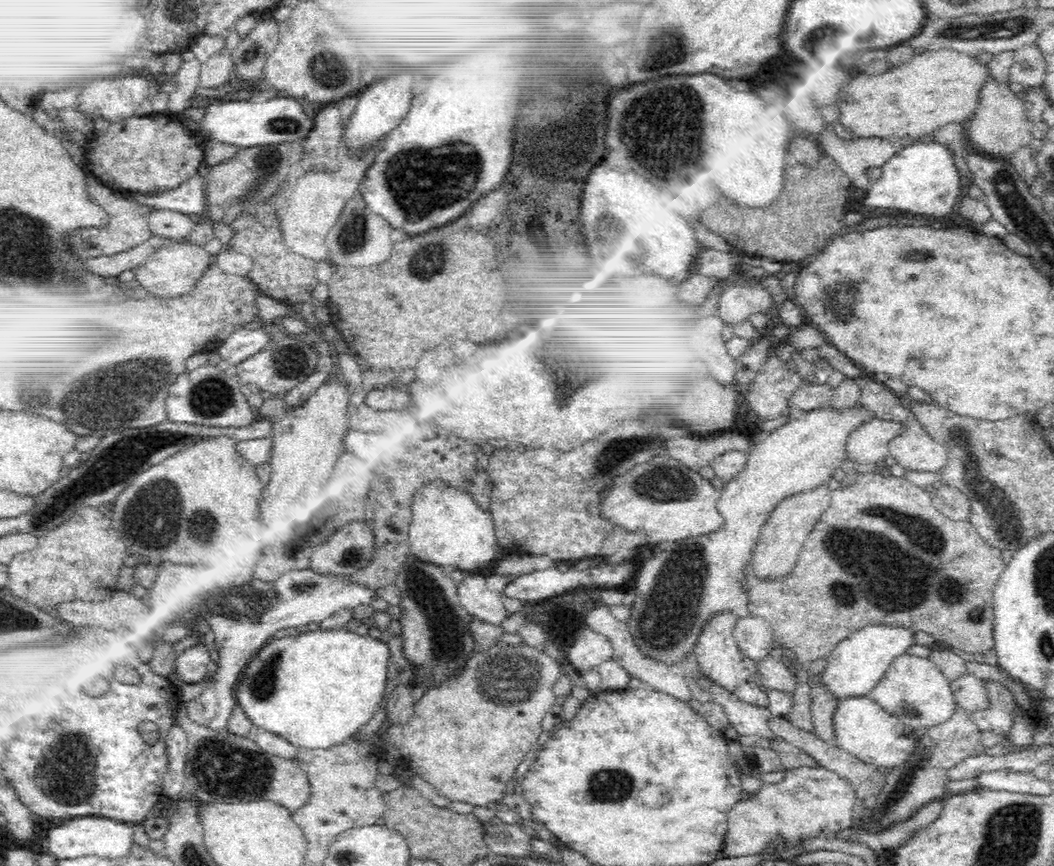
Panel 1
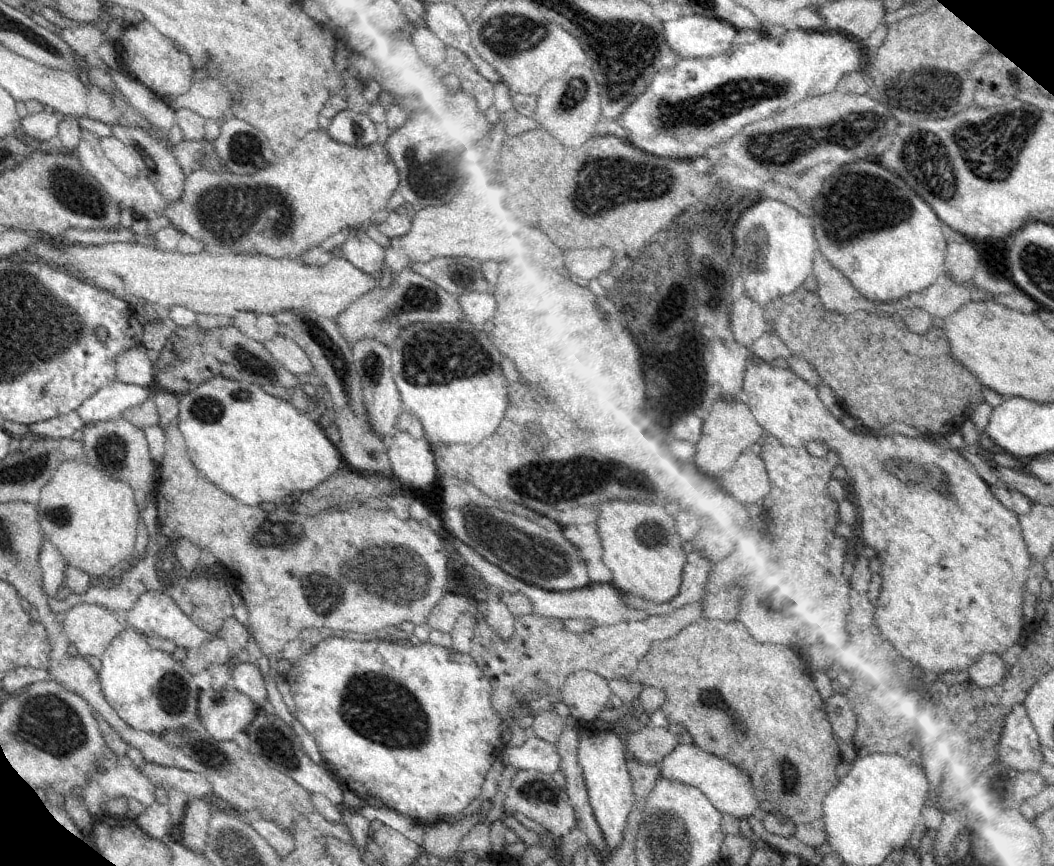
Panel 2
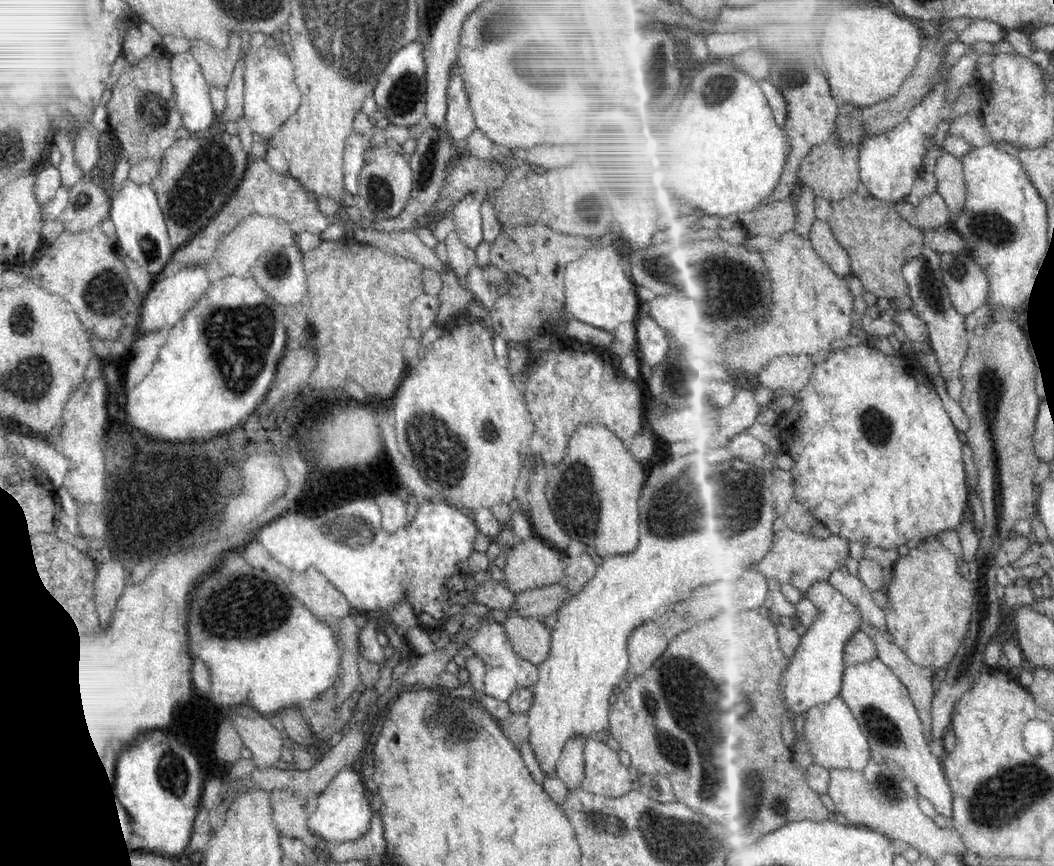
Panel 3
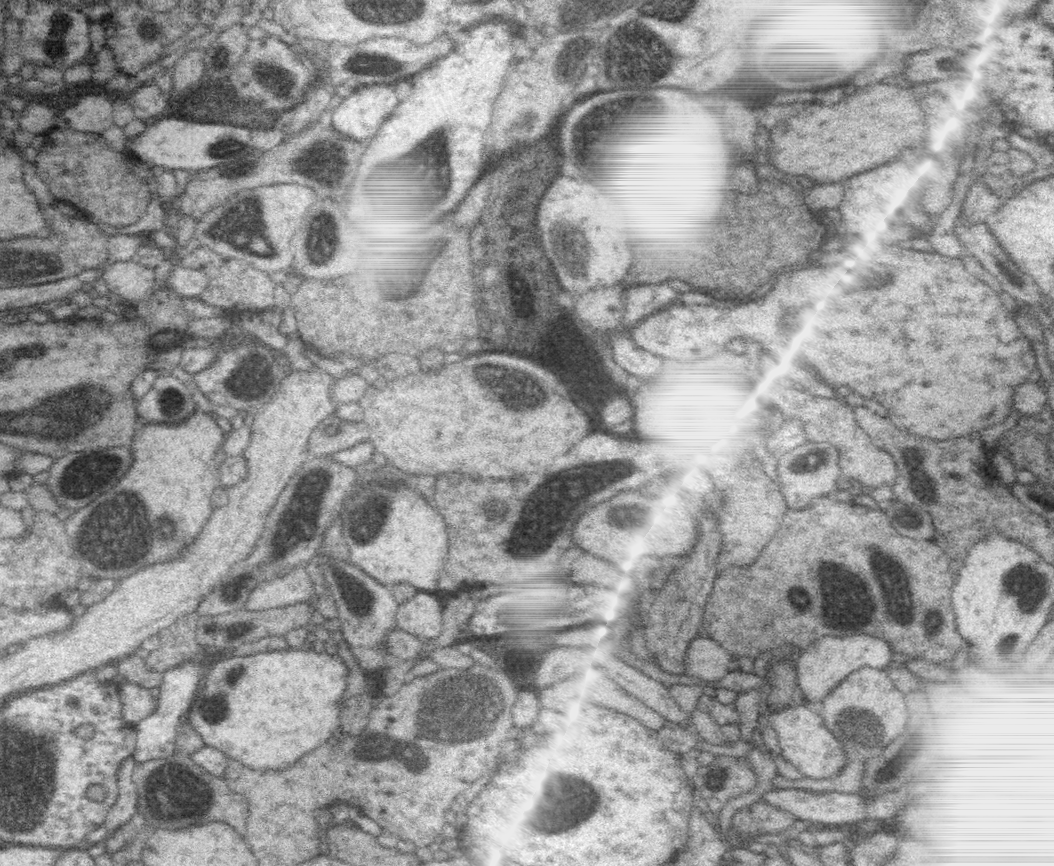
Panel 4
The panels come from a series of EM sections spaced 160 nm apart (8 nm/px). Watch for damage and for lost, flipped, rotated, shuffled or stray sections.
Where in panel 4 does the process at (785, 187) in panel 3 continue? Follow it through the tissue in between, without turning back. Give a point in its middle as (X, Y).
(175, 792)

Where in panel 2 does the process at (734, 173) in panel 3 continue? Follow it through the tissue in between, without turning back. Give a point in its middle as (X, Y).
(260, 449)

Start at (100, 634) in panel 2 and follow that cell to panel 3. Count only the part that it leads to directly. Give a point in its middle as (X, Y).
(947, 173)

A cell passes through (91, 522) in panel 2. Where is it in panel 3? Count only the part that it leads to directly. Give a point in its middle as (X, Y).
(867, 52)

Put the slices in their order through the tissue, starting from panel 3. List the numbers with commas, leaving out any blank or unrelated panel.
3, 1, 4, 2

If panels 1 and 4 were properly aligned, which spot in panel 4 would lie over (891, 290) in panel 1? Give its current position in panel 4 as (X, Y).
(844, 317)

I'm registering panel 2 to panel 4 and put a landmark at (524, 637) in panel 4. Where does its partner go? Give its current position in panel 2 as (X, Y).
(469, 559)

